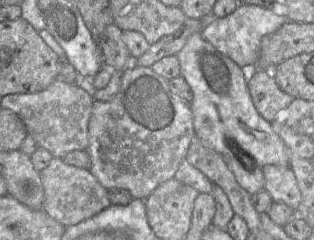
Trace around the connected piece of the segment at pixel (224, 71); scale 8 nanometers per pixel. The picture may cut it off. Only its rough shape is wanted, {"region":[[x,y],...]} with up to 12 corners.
{"region":[[192,34],[176,54],[195,136],[247,169],[289,166],[248,72]]}

